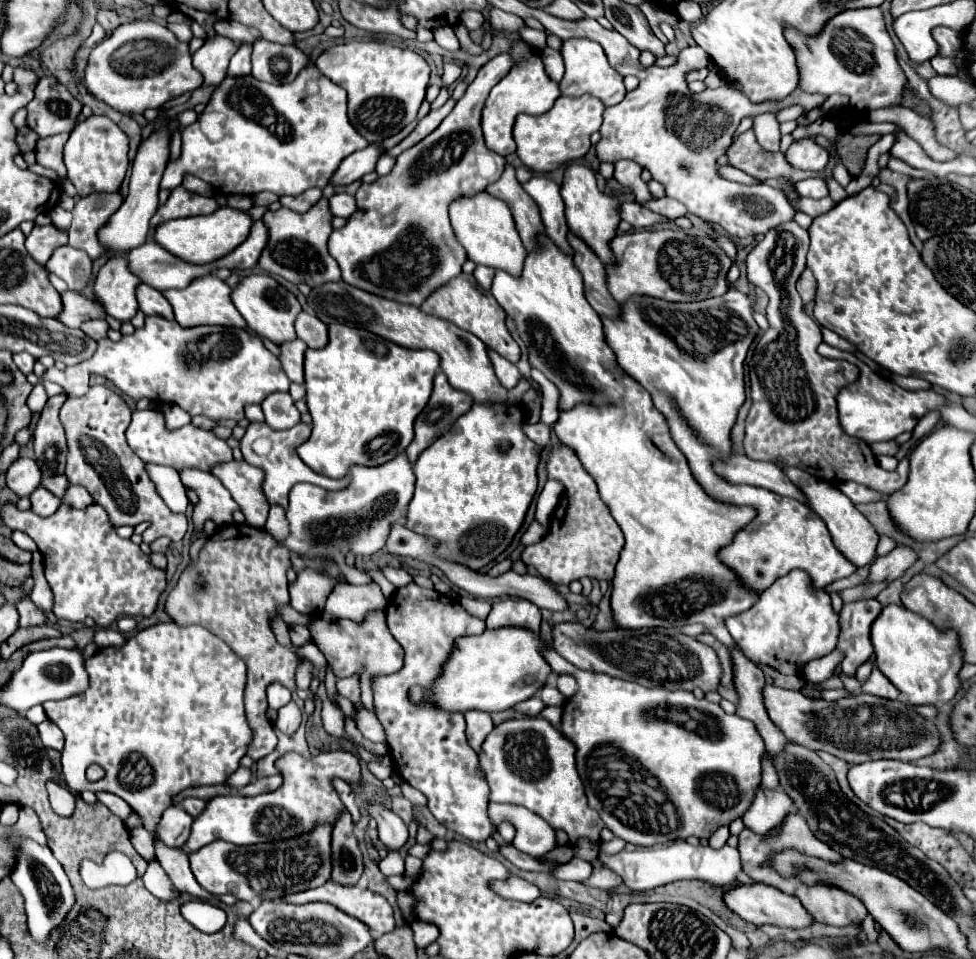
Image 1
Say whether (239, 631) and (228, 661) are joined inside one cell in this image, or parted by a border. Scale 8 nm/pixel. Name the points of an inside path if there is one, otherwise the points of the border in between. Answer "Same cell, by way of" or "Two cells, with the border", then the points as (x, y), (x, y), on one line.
Two cells, with the border (171, 620), (179, 627), (193, 625), (204, 627), (213, 635), (221, 638), (245, 662), (247, 672), (244, 708), (253, 737)

